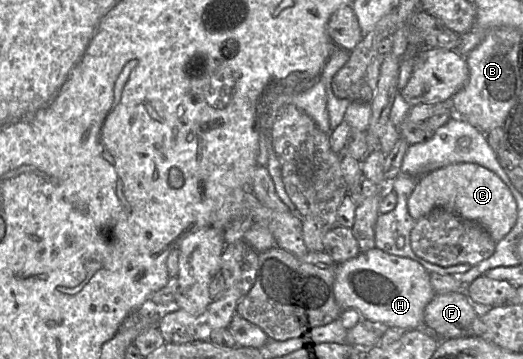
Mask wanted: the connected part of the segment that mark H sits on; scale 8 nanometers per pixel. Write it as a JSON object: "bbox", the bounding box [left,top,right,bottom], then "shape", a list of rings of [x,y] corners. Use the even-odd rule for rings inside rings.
{"bbox":[334,247,436,329],"shape":[[[377,247],[360,252],[357,256],[337,264],[334,293],[341,309],[355,308],[362,318],[379,321],[387,326],[405,329],[421,328],[424,325],[424,310],[436,291],[430,282],[430,272],[420,263],[407,257],[389,254]]]}

